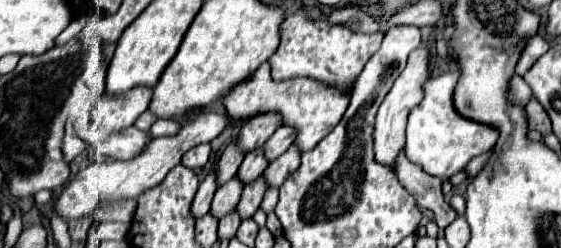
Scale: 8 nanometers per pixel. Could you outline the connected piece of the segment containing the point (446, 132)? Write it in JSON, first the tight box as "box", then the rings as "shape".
{"box":[406,71,498,179],"shape":[[[448,71],[440,77],[430,77],[424,83],[424,99],[412,109],[406,125],[406,157],[412,163],[422,165],[428,175],[450,179],[462,171],[464,165],[486,151],[490,151],[498,139],[498,131],[460,117],[452,105],[452,91],[456,87],[458,71]]]}

